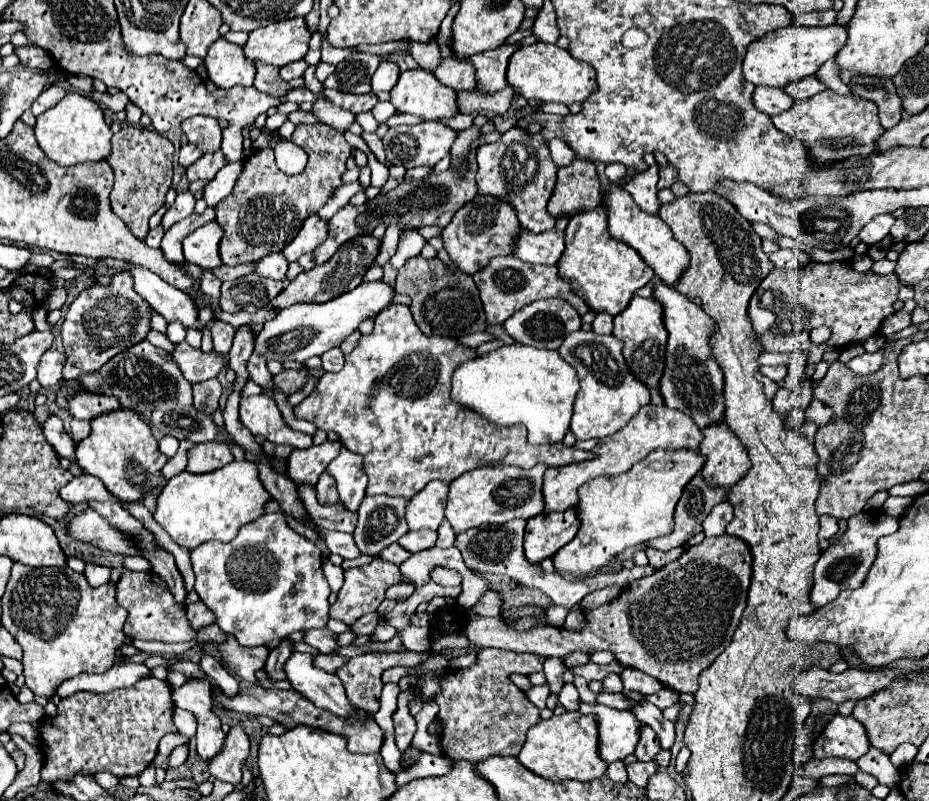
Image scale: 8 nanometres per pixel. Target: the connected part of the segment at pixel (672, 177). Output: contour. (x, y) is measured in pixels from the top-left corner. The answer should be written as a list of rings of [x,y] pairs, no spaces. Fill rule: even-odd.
[[[671,164],[659,166],[659,190],[661,188],[669,188],[673,182],[677,182],[677,170],[675,170],[675,166],[671,166]]]

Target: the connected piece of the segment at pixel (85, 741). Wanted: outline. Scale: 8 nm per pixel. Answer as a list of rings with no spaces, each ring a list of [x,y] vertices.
[[[153,676],[105,694],[75,692],[63,698],[55,716],[45,716],[37,732],[43,752],[41,780],[51,784],[59,778],[69,780],[75,772],[97,774],[101,770],[119,778],[139,776],[157,756],[161,736],[177,732],[171,718],[173,710],[169,682]]]

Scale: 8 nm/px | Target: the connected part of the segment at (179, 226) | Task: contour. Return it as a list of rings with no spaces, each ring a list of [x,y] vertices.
[[[207,208],[203,214],[191,214],[187,218],[183,218],[181,222],[173,224],[165,236],[163,236],[163,242],[161,242],[161,250],[163,254],[167,256],[167,260],[173,260],[173,262],[179,262],[187,268],[187,272],[191,272],[191,276],[195,276],[195,288],[199,288],[199,278],[203,274],[201,268],[191,268],[185,260],[183,260],[183,248],[181,248],[181,242],[185,236],[189,236],[193,230],[197,230],[199,226],[205,226],[209,222],[215,220],[215,208]]]

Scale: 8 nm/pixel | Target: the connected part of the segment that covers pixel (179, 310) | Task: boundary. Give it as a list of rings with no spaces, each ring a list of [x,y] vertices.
[[[129,264],[129,274],[135,280],[135,290],[149,302],[149,306],[161,314],[167,322],[181,322],[185,330],[201,330],[199,326],[199,310],[191,296],[179,292],[175,286],[161,280],[157,274],[147,272],[145,268]]]

